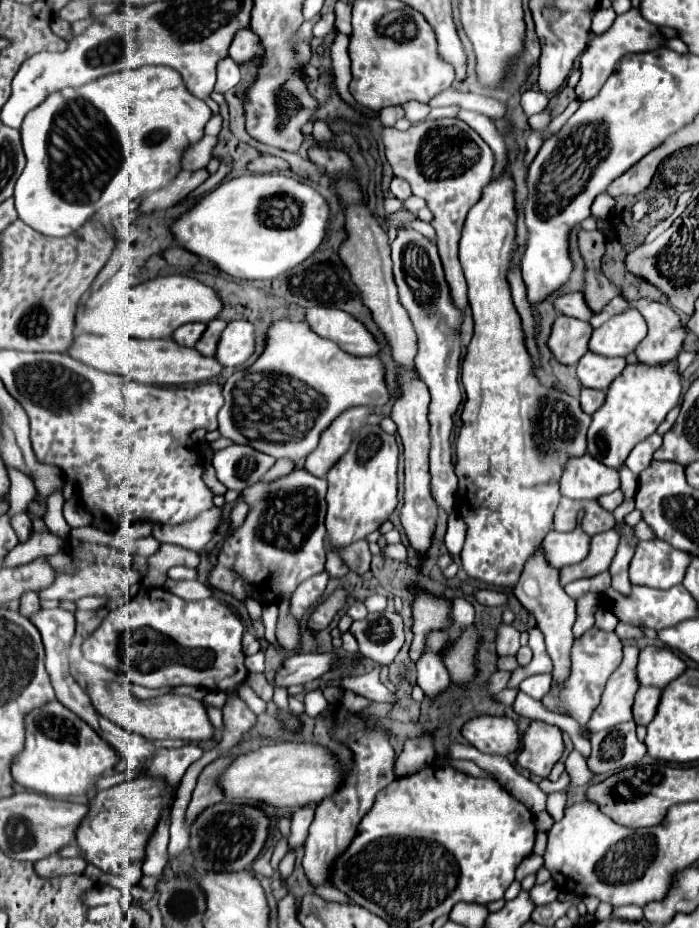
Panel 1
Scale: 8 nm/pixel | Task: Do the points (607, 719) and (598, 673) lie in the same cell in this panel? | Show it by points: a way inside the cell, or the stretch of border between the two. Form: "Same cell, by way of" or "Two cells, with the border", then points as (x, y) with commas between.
Two cells, with the border (583, 726), (588, 723), (592, 713), (601, 703), (601, 696), (610, 675), (620, 666), (625, 644)

